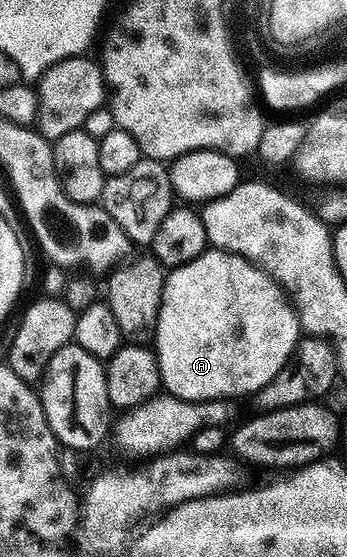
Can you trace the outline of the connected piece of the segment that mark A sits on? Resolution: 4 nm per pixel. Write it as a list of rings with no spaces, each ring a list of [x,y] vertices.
[[[207,250],[203,254],[199,254],[199,258],[172,269],[166,275],[155,333],[155,351],[161,383],[168,395],[177,396],[180,400],[228,400],[238,398],[237,396],[252,397],[260,388],[267,386],[267,382],[271,382],[275,378],[275,374],[279,374],[279,370],[283,370],[283,366],[289,362],[302,335],[297,309],[293,307],[292,299],[285,295],[285,289],[280,284],[277,284],[262,268],[258,268],[247,258],[236,256],[230,252]]]

